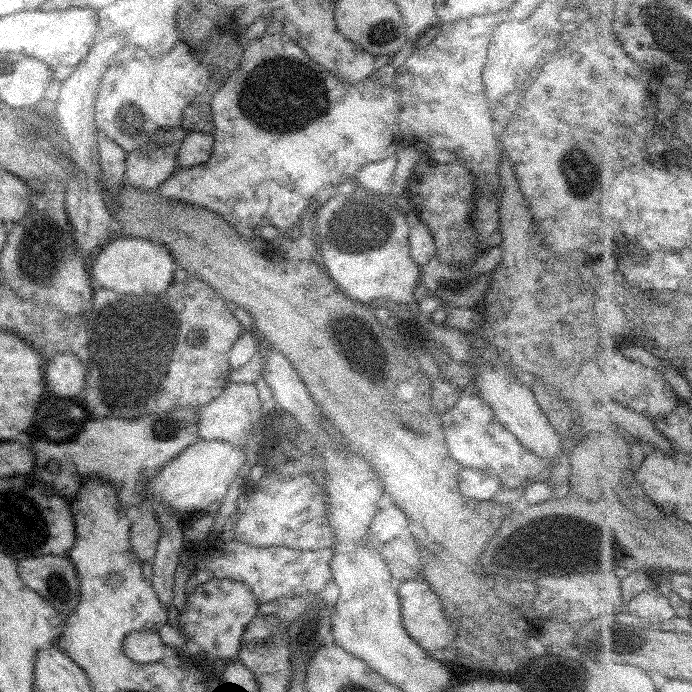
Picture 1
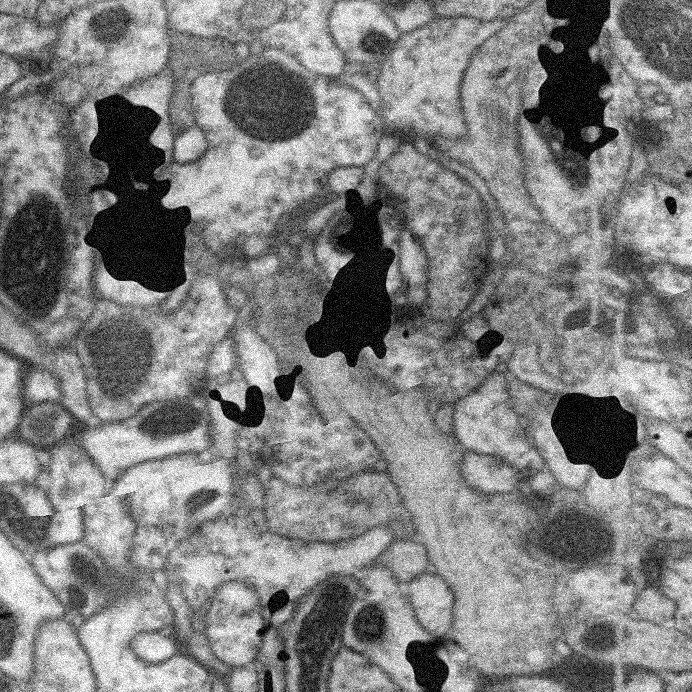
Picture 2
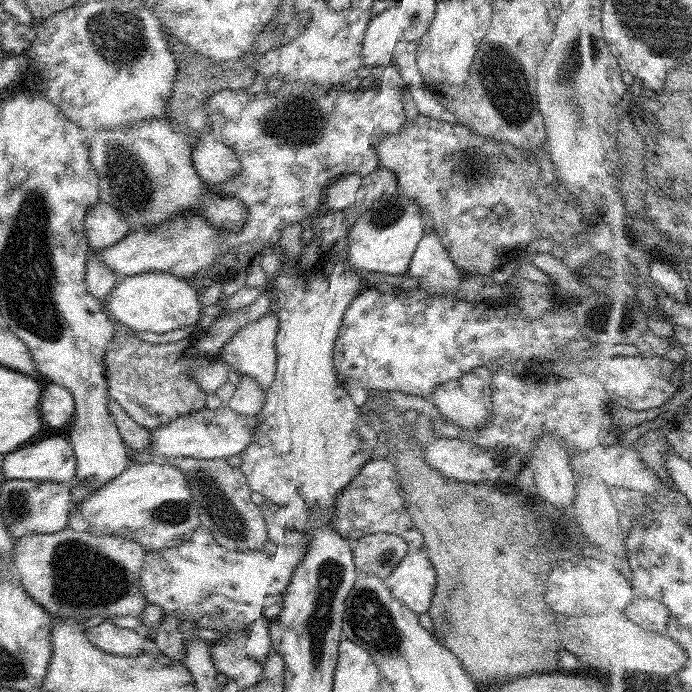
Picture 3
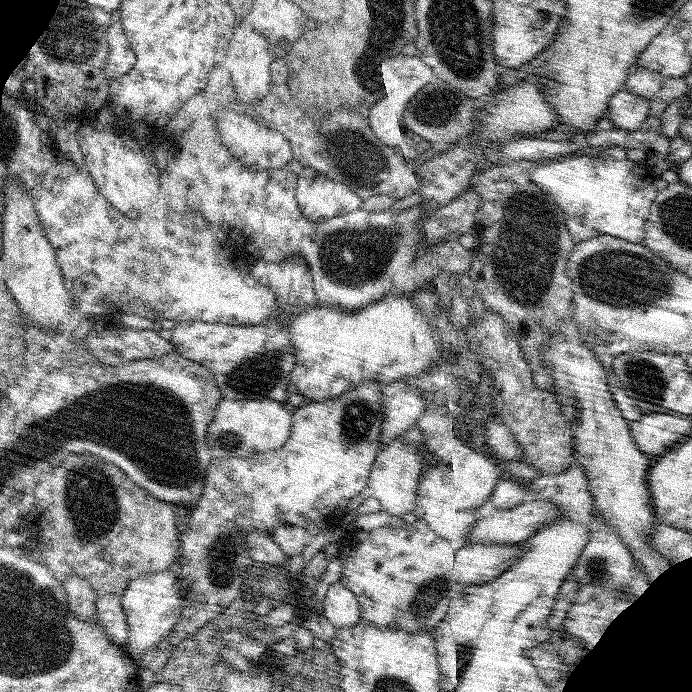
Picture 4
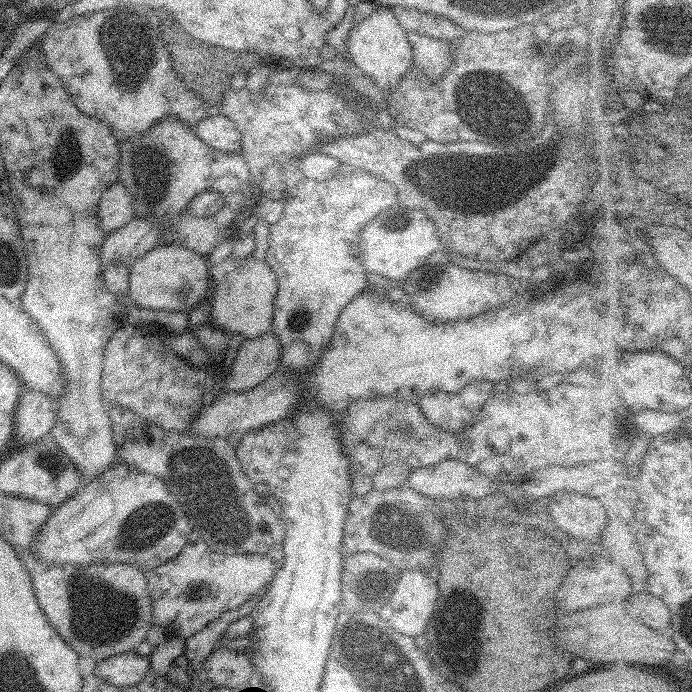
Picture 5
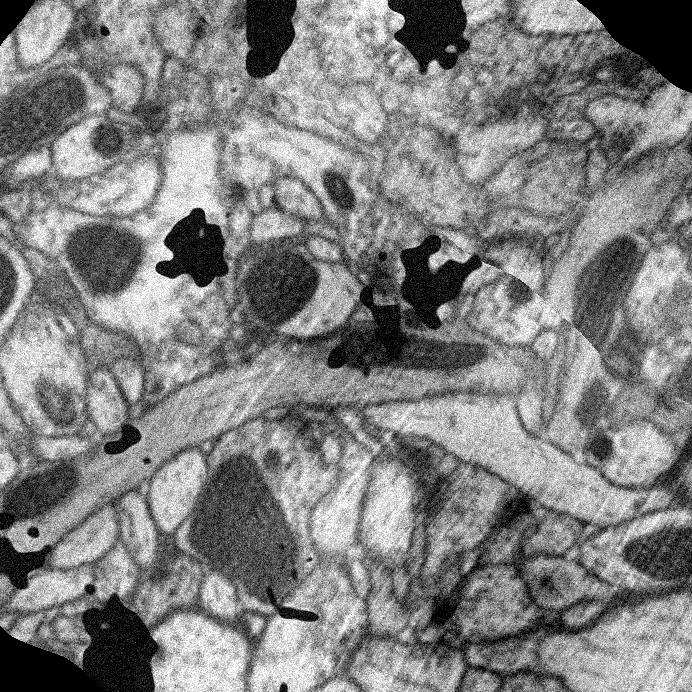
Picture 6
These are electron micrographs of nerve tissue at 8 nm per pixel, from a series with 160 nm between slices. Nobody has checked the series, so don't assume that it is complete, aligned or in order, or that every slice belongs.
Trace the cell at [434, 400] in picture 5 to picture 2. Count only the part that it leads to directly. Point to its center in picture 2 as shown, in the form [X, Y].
[483, 424]

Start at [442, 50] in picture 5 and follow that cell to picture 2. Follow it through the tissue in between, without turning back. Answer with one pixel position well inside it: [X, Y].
[418, 86]

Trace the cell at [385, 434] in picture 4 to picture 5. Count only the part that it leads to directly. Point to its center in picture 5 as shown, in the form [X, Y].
[257, 358]

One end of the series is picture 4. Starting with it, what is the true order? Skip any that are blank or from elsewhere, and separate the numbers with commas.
4, 5, 3, 2, 1, 6

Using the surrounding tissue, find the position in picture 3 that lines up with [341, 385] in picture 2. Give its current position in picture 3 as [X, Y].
[350, 369]

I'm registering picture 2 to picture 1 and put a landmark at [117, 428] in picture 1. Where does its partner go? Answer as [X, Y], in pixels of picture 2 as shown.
[105, 432]

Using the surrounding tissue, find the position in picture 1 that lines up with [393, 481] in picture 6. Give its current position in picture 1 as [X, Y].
[248, 442]

